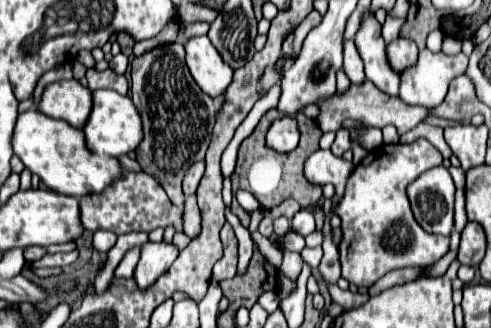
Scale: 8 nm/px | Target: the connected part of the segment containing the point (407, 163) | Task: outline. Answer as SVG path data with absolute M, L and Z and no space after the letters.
M417 139L411 145L381 145L369 151L367 157L355 167L347 179L345 193L335 207L335 215L343 221L339 255L343 277L349 283L369 287L393 269L429 267L449 251L449 237L423 233L413 217L407 197L407 185L427 169L441 163L441 153L427 139Z

